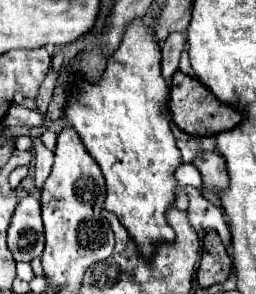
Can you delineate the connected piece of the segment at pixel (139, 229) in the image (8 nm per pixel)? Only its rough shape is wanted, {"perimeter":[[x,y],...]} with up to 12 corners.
{"perimeter":[[136,19],[64,117],[104,209],[148,261],[174,241],[182,157],[150,25]]}

